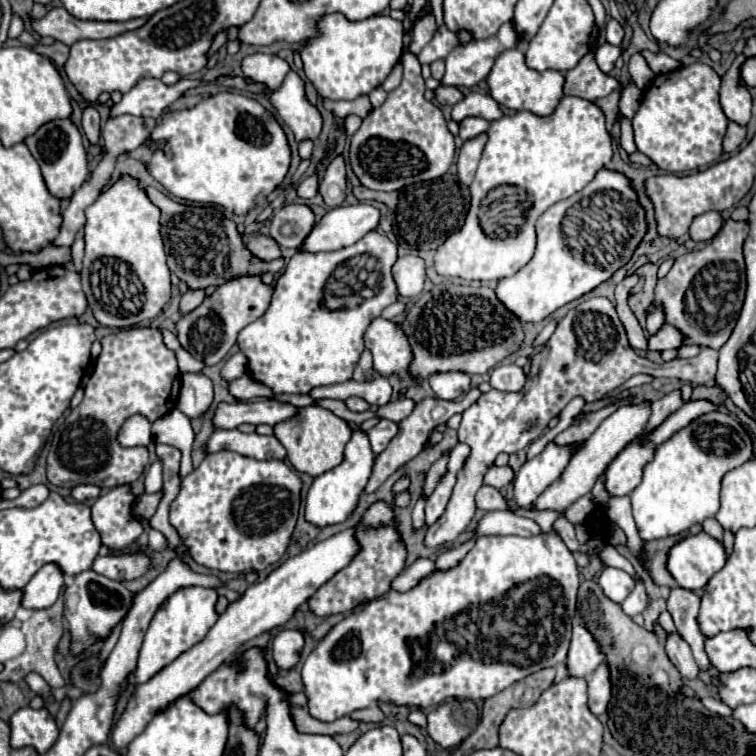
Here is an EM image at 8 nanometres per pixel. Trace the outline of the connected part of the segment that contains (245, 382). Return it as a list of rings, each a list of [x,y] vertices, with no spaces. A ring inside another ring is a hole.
[[[245,374],[245,376],[237,378],[235,382],[231,382],[231,396],[233,396],[235,400],[243,400],[243,402],[245,402],[245,400],[259,398],[259,396],[271,398],[273,392],[271,392],[267,386],[263,386],[263,384],[259,384],[257,380],[253,380],[249,374]]]

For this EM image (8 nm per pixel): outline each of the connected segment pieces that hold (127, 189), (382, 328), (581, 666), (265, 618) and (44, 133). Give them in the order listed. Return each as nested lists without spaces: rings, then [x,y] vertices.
[[[121,176],[113,186],[101,192],[95,204],[87,208],[85,224],[85,258],[81,270],[81,284],[89,308],[99,324],[107,328],[129,328],[145,320],[153,320],[171,298],[171,274],[165,264],[167,254],[159,234],[159,210],[153,206],[137,180]]]
[[[375,318],[365,332],[365,348],[373,354],[373,370],[385,378],[405,380],[409,376],[409,364],[413,360],[413,350],[409,336],[399,322]]]
[[[575,626],[573,628],[573,638],[571,638],[571,648],[567,656],[567,668],[571,676],[591,676],[593,670],[605,660],[605,654],[595,640],[595,636],[583,628]]]
[[[347,528],[343,532],[337,532],[329,536],[323,542],[313,544],[311,548],[303,550],[301,554],[285,560],[279,568],[275,568],[263,582],[255,582],[247,588],[247,592],[241,596],[241,600],[231,602],[227,612],[221,614],[213,630],[209,630],[209,638],[201,642],[201,646],[193,646],[193,650],[187,650],[181,654],[181,658],[173,660],[157,678],[151,678],[145,684],[137,684],[133,688],[133,694],[119,718],[119,722],[111,730],[111,744],[121,750],[125,748],[135,736],[139,736],[145,726],[155,718],[157,712],[171,706],[177,698],[189,694],[193,688],[199,686],[213,670],[217,670],[221,664],[229,662],[233,652],[239,644],[269,632],[273,628],[283,626],[295,610],[309,600],[325,582],[329,582],[339,570],[343,570],[359,552],[359,542],[355,538],[355,530]]]
[[[71,118],[51,120],[43,124],[35,134],[25,138],[25,144],[31,150],[33,158],[39,162],[47,188],[55,198],[59,200],[71,198],[73,192],[79,190],[81,184],[87,180],[89,170],[87,170],[87,154],[83,148],[83,138],[81,138],[79,128],[71,122]]]

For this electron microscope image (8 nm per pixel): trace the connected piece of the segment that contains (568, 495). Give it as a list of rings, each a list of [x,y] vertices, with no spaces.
[[[643,400],[639,404],[625,404],[619,406],[611,416],[607,416],[599,428],[585,440],[585,444],[571,456],[571,462],[567,464],[567,468],[563,470],[563,474],[559,476],[559,480],[555,480],[543,494],[541,498],[537,498],[535,508],[537,510],[565,510],[569,504],[573,504],[577,498],[585,496],[587,492],[591,492],[591,488],[595,486],[597,478],[607,470],[607,466],[613,462],[613,458],[627,446],[631,444],[637,436],[643,434],[645,424],[651,416],[651,402]]]

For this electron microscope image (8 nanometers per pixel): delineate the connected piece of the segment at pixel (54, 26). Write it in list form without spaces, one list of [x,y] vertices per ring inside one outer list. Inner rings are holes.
[[[53,8],[45,18],[33,20],[33,28],[41,36],[51,36],[67,46],[79,40],[99,40],[113,38],[131,30],[141,28],[149,18],[137,18],[129,22],[95,22],[95,20],[77,20],[65,8]]]

